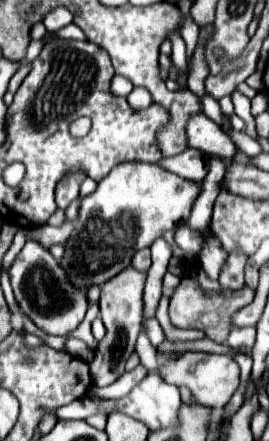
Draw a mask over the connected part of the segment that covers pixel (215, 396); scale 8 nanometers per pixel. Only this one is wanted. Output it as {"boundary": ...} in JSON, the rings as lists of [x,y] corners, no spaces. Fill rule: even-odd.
{"boundary":[[[188,351],[178,361],[166,363],[158,369],[158,373],[164,377],[164,381],[180,387],[186,385],[192,391],[192,397],[206,407],[222,409],[234,391],[240,385],[240,367],[230,355],[214,355],[214,353],[200,353],[200,351]]]}

